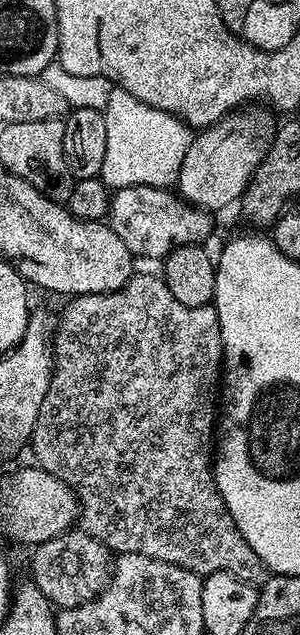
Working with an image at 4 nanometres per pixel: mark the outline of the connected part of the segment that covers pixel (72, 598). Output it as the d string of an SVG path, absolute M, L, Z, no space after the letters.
M72 527L59 537L42 542L31 553L31 580L36 582L38 591L42 591L42 595L46 595L46 599L50 599L57 610L90 603L106 588L108 579L112 576L112 550L79 527Z

